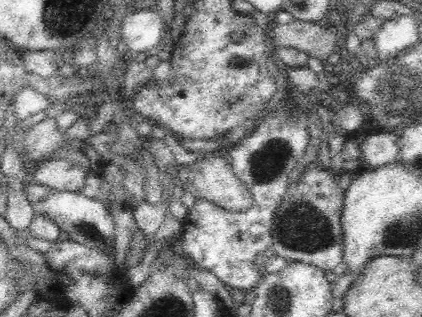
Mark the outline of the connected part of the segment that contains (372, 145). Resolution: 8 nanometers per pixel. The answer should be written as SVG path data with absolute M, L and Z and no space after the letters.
M398 131L392 133L378 133L378 135L368 135L366 141L360 145L364 165L370 169L378 167L388 167L398 163L400 147L398 147Z

